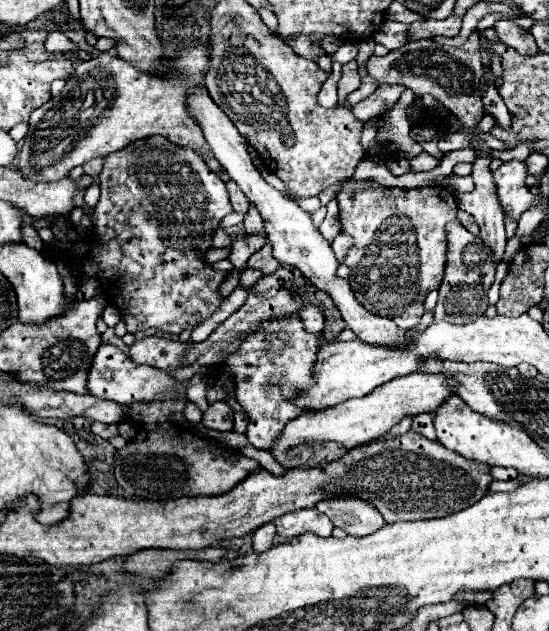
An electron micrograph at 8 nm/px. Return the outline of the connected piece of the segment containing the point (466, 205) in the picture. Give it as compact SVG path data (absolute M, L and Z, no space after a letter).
M482 154L476 156L472 162L472 178L474 178L474 192L470 194L460 194L458 196L458 206L460 210L466 210L472 214L480 226L482 240L490 244L490 250L494 256L504 254L506 246L506 234L504 234L504 212L496 196L496 186L494 186L494 174L490 170L492 156Z

